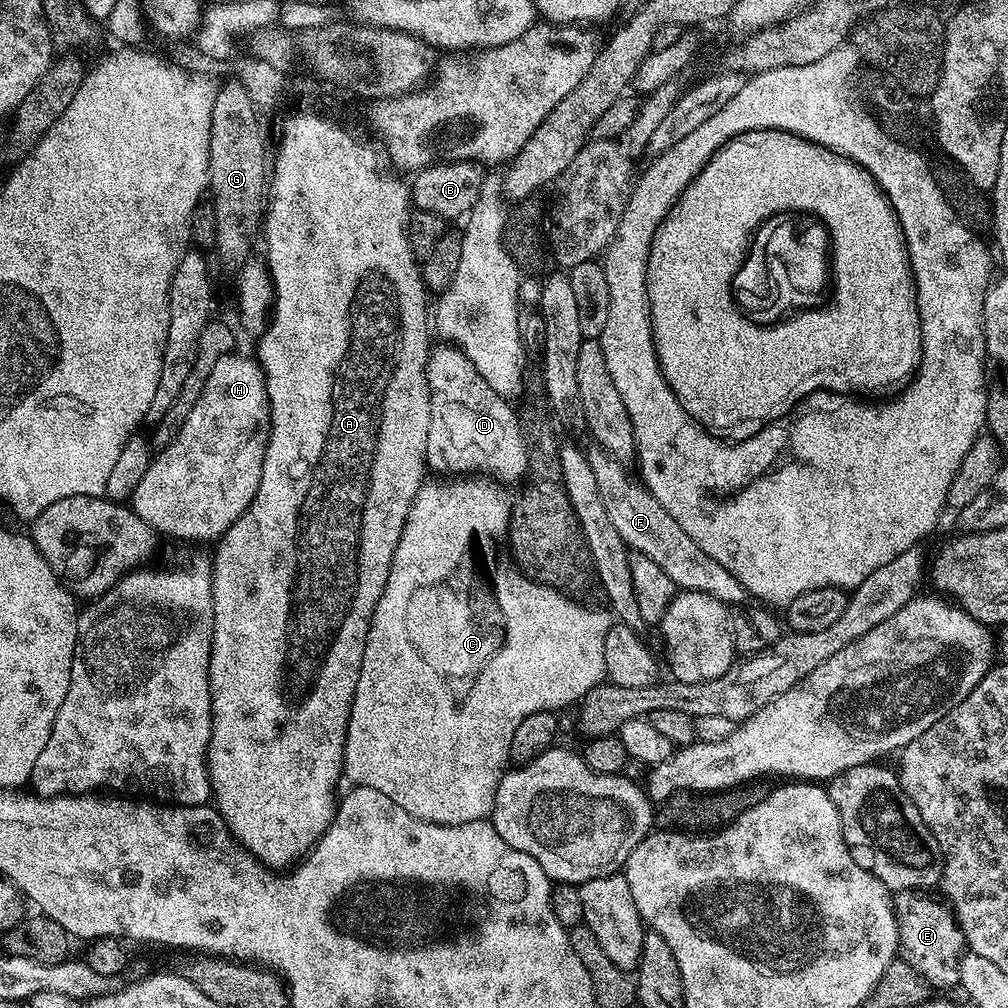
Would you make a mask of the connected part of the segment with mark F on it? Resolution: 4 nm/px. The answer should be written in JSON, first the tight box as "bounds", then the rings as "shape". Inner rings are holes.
{"bounds":[586,448,750,606],"shape":[[[589,448],[586,455],[590,470],[594,470],[594,479],[598,482],[598,494],[602,494],[602,502],[606,505],[606,515],[629,550],[651,558],[670,577],[670,582],[676,584],[677,589],[710,594],[710,598],[726,606],[740,606],[747,601],[744,599],[749,599],[750,593],[740,580],[730,574],[726,566],[714,562],[706,550],[697,546],[694,538],[690,538],[690,534],[686,534],[686,530],[682,530],[682,526],[678,526],[678,522],[666,514],[662,502],[658,502],[658,498],[654,498],[654,494],[650,494],[639,479],[632,478],[621,461],[608,456],[601,448]]]}

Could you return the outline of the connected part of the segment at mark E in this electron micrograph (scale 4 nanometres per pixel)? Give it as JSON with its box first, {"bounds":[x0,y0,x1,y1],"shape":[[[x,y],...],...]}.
{"bounds":[892,890,966,989],"shape":[[[924,890],[898,892],[893,895],[892,905],[898,924],[900,939],[899,959],[906,963],[928,984],[929,989],[956,988],[960,983],[960,957],[966,951],[964,935],[951,904],[939,895]]]}

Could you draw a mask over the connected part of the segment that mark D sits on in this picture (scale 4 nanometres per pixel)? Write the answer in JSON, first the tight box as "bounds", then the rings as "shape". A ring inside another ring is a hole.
{"bounds":[426,347,528,481],"shape":[[[433,347],[428,354],[430,434],[426,434],[427,467],[436,472],[485,472],[493,476],[488,477],[493,481],[519,481],[528,471],[528,455],[517,409],[494,394],[494,390],[486,386],[486,378],[482,378],[470,360],[456,348],[439,347]]]}

